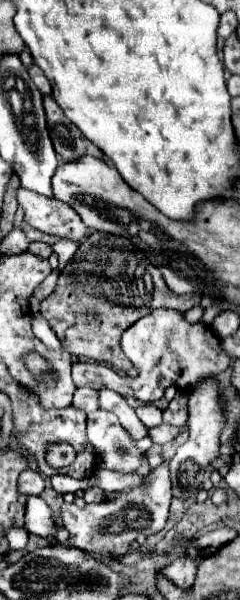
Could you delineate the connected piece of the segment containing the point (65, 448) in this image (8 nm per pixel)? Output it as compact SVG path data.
M54 443L54 445L48 445L46 449L46 463L50 467L60 469L74 463L74 459L76 459L76 451L68 443Z

